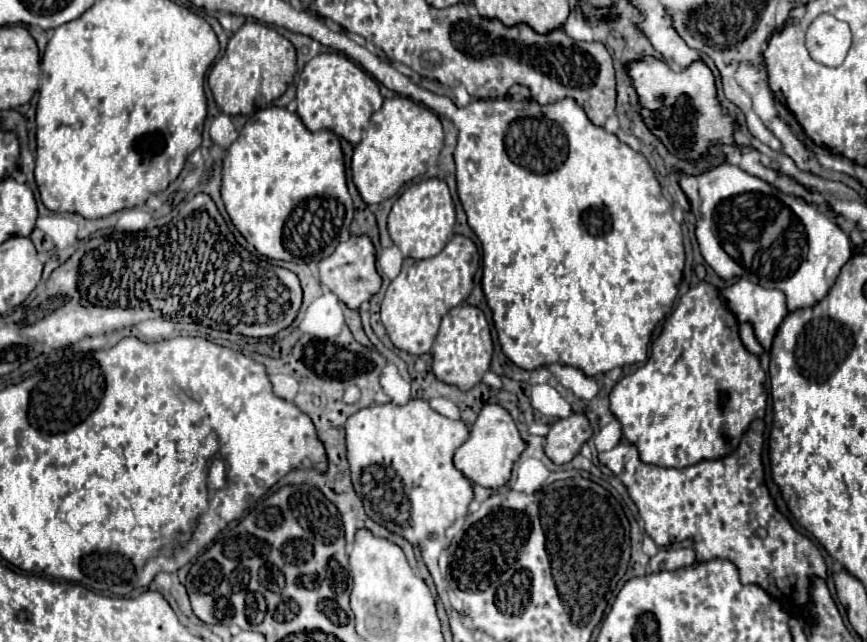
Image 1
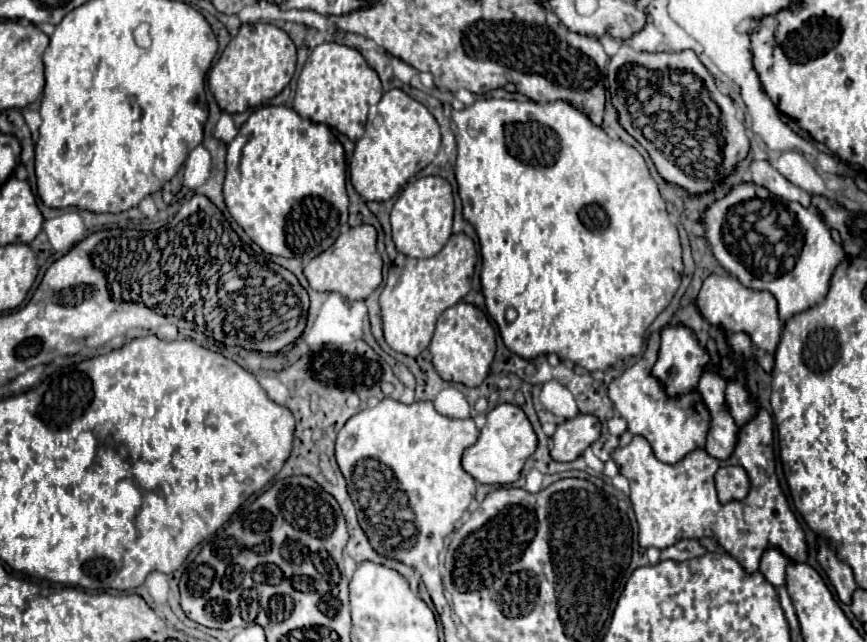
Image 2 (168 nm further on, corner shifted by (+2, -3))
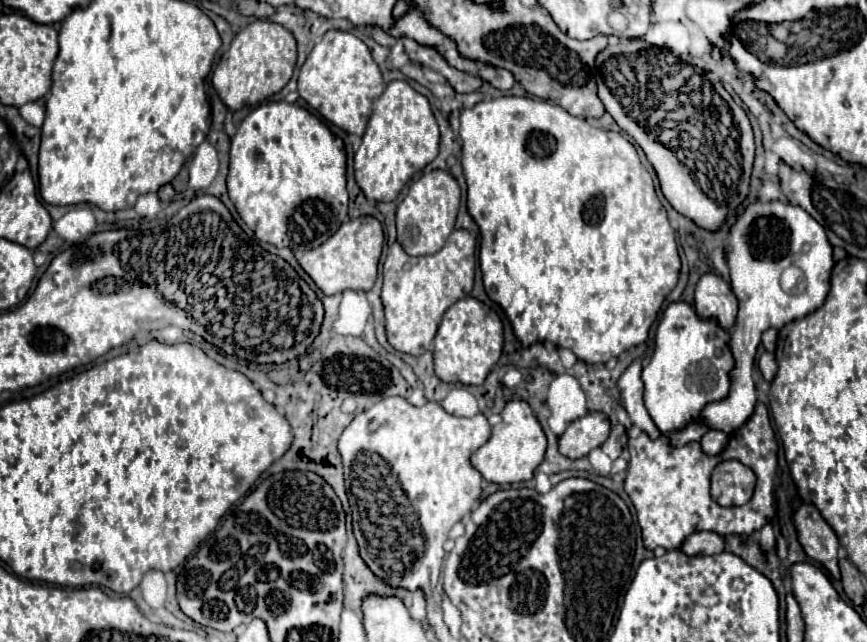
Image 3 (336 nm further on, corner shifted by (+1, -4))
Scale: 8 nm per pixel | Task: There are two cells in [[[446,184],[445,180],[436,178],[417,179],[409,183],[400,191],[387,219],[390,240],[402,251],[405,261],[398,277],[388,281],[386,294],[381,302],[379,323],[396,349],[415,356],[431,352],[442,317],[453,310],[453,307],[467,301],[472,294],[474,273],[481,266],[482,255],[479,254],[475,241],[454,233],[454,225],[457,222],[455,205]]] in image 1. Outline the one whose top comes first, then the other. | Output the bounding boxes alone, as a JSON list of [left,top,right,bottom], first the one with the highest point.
[[388,179,456,259],[379,234,482,356]]

